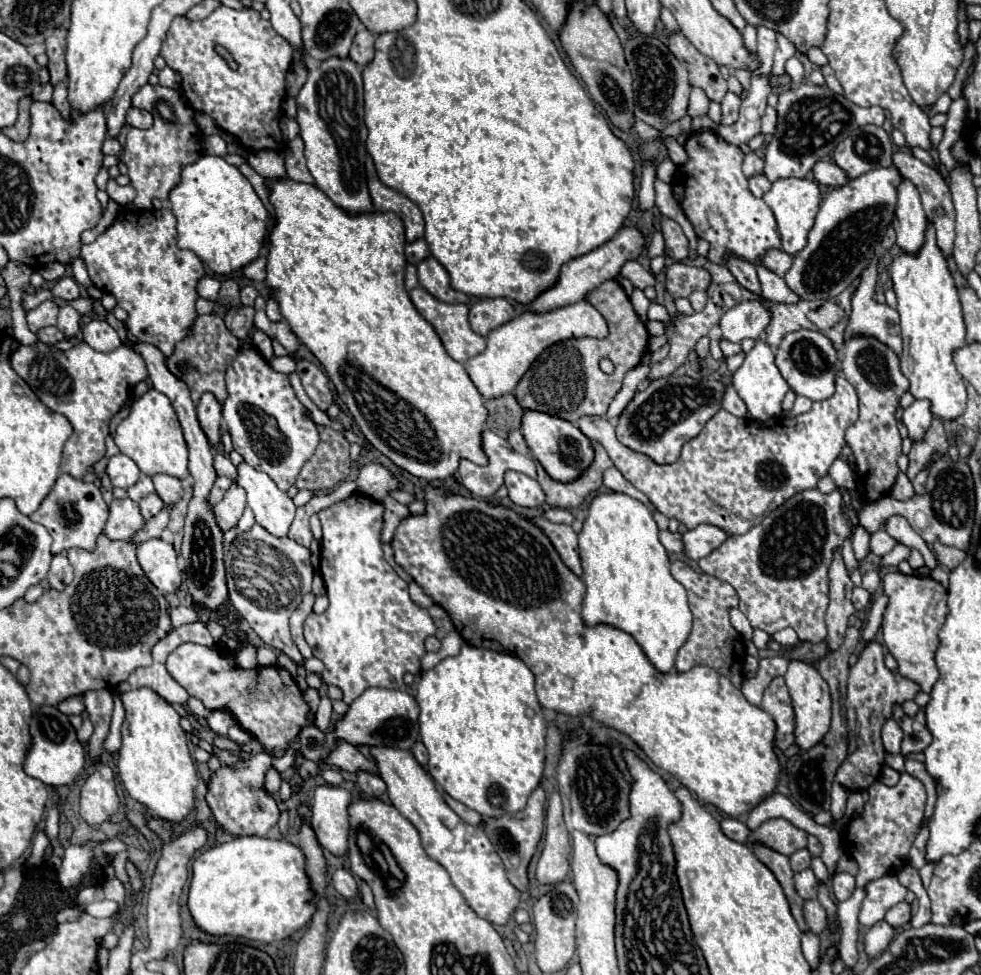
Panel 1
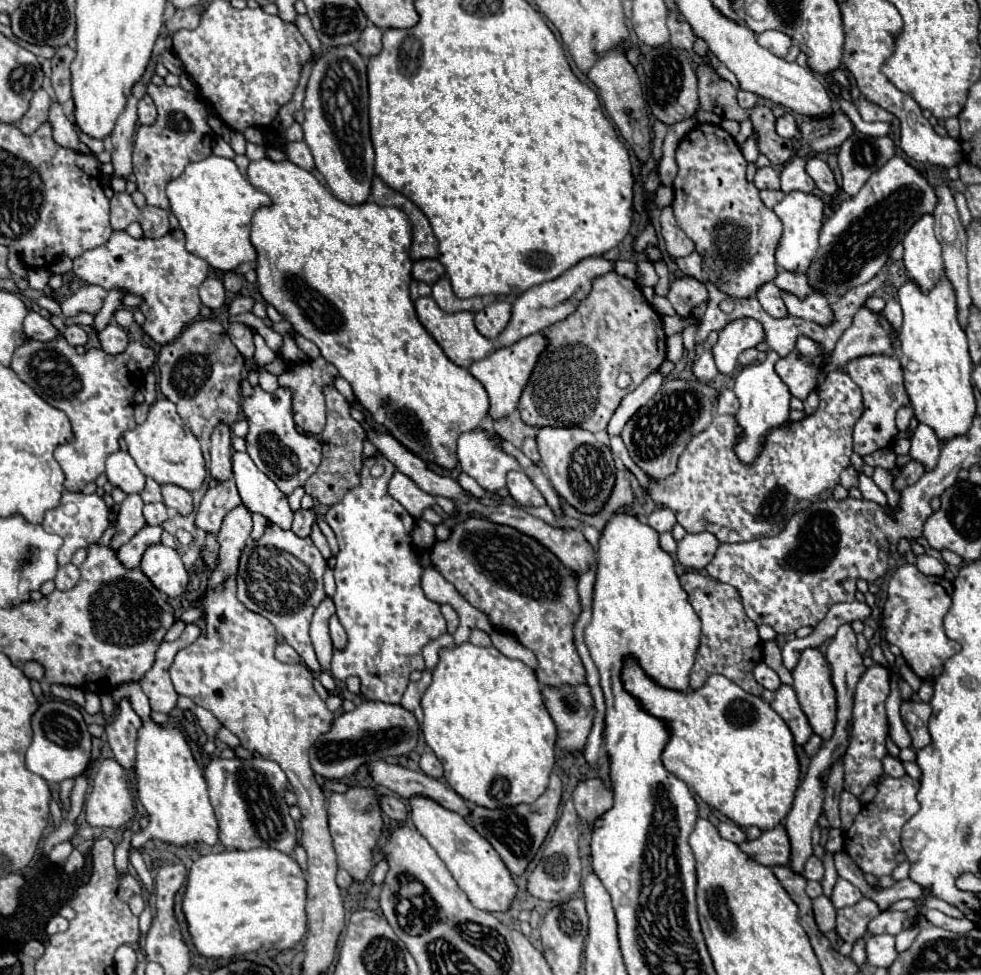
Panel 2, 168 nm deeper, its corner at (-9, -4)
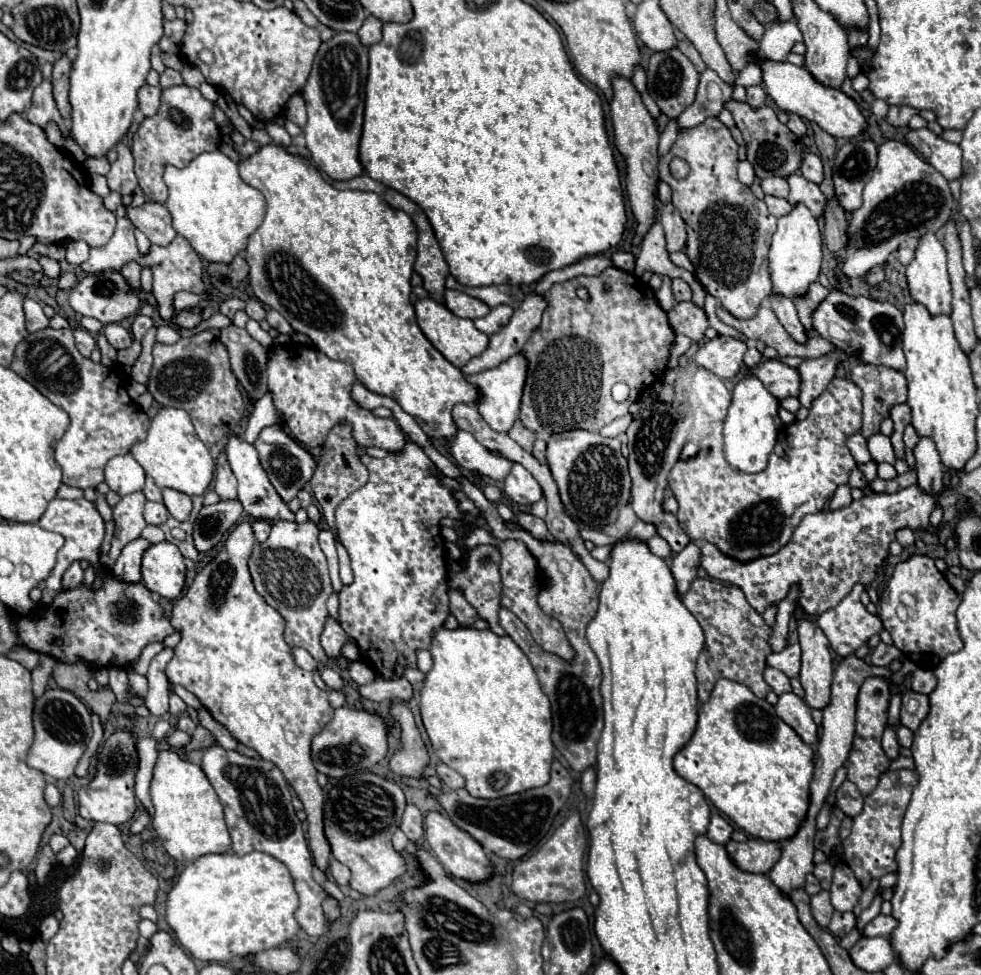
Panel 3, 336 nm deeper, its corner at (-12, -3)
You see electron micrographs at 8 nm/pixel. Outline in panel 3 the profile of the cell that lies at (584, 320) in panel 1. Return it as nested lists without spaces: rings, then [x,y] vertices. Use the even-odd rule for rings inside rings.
[[[514,355],[508,361],[500,363],[494,369],[488,369],[478,375],[470,375],[468,381],[480,391],[480,399],[476,401],[478,413],[484,417],[484,421],[500,433],[508,433],[508,429],[514,425],[520,413],[520,397],[522,397],[522,387],[526,379],[526,359],[522,355]]]

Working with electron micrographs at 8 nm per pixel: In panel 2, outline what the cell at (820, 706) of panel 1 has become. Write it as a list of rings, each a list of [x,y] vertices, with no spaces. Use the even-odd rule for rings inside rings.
[[[813,648],[805,650],[791,674],[793,674],[793,688],[797,692],[797,700],[805,712],[813,732],[817,736],[821,736],[821,740],[829,740],[833,736],[835,722],[837,722],[837,694],[835,694],[835,688],[831,682],[831,670],[829,670],[825,656]]]

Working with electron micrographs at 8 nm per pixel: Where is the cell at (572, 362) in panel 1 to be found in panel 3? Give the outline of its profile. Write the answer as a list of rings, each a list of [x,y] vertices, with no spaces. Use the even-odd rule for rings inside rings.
[[[608,267],[598,277],[580,275],[570,281],[556,283],[544,299],[546,309],[542,313],[542,321],[522,349],[522,355],[528,361],[528,377],[520,405],[520,421],[534,433],[564,433],[572,429],[600,431],[616,417],[624,417],[640,393],[656,383],[656,377],[662,377],[668,365],[670,347],[674,343],[674,331],[668,325],[668,317],[660,309],[650,285],[616,267]],[[580,285],[588,289],[590,301],[576,297],[576,287]],[[604,285],[610,285],[610,291],[604,291]],[[616,381],[630,387],[630,397],[624,403],[616,403],[612,399],[610,389]]]

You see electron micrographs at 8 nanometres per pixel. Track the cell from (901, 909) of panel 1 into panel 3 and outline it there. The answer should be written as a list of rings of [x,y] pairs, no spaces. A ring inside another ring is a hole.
[[[878,915],[874,917],[870,923],[864,925],[864,937],[888,937],[896,927],[896,919],[894,917],[886,917],[886,915]]]

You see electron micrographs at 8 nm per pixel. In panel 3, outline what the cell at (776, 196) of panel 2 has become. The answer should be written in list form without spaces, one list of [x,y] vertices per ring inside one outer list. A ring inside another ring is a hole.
[[[766,197],[766,205],[768,205],[770,213],[776,217],[784,217],[792,211],[792,205],[786,199],[778,199],[778,197]]]

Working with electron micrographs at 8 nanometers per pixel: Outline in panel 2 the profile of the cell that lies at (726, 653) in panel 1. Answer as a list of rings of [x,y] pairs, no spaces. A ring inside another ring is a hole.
[[[685,570],[681,576],[681,584],[685,592],[689,594],[691,606],[699,614],[703,622],[703,634],[701,634],[701,646],[695,656],[695,664],[689,674],[691,688],[701,688],[709,674],[723,674],[735,684],[739,684],[745,692],[753,696],[761,696],[763,688],[753,678],[753,668],[761,662],[763,654],[763,642],[757,634],[757,624],[745,614],[739,592],[723,584],[715,578],[703,576],[695,570]]]

